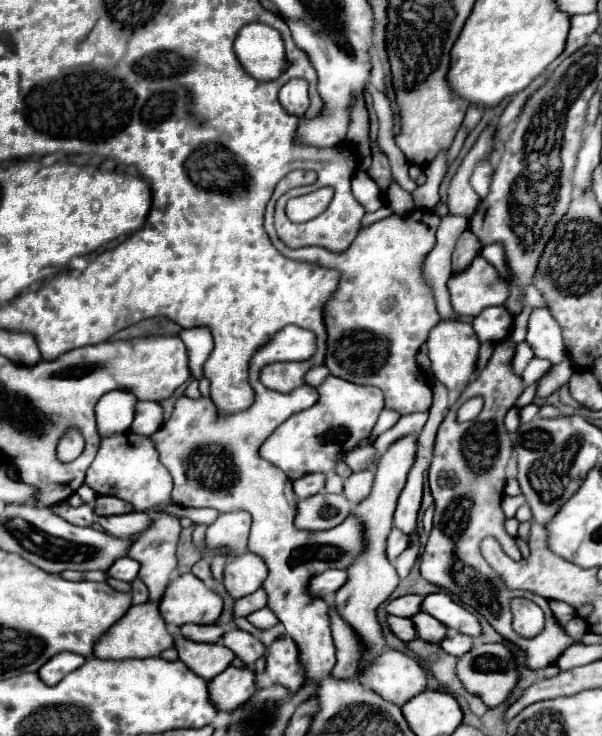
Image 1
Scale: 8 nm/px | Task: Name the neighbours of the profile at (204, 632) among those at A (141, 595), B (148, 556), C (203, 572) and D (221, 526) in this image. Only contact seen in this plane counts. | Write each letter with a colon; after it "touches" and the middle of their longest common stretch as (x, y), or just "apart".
A: apart
B: apart
C: apart
D: apart

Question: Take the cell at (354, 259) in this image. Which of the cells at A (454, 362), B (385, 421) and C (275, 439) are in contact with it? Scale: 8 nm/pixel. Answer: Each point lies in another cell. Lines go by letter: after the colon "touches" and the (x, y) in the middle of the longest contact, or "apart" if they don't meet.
A: touches (430, 330)
B: touches (393, 410)
C: touches (362, 384)

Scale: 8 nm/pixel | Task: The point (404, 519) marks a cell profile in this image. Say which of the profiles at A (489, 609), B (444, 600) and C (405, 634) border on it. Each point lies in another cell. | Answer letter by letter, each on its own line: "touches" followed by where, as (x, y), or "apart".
A: touches (426, 471)
B: apart
C: apart

